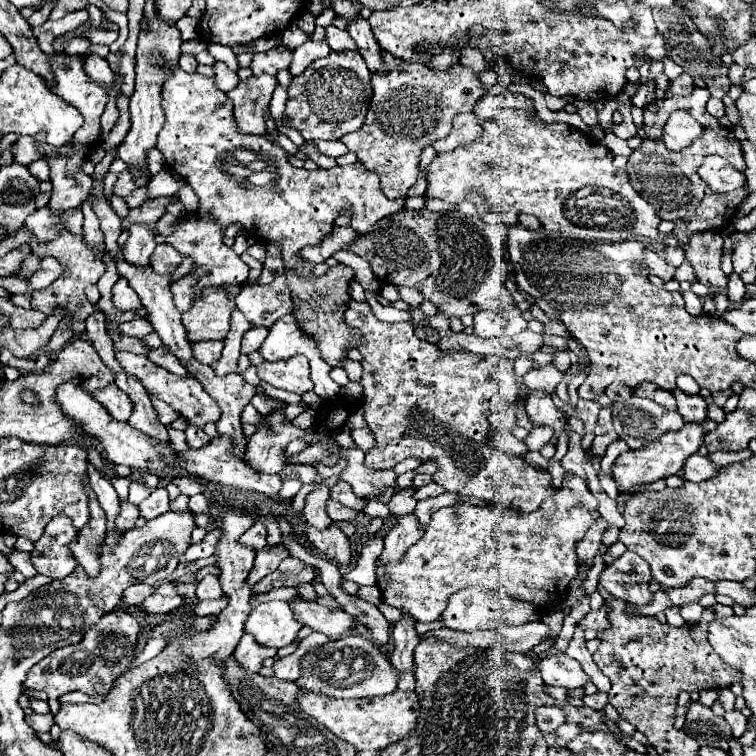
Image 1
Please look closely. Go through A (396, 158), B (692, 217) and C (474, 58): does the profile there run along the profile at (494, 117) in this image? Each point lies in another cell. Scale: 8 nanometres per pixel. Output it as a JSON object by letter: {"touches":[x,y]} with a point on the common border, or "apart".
{"A":{"touches":[476,101]},"B":{"touches":[642,195]},"C":"apart"}

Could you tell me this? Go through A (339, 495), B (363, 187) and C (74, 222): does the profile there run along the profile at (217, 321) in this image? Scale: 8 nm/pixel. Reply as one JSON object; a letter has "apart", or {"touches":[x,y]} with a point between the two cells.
{"A":"apart","B":{"touches":[200,295]},"C":"apart"}

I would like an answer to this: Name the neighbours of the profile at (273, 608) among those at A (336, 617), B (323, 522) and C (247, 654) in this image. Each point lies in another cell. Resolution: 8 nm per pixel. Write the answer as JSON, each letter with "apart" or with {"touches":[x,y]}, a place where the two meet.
{"A":{"touches":[294,614]},"B":"apart","C":{"touches":[259,642]}}

